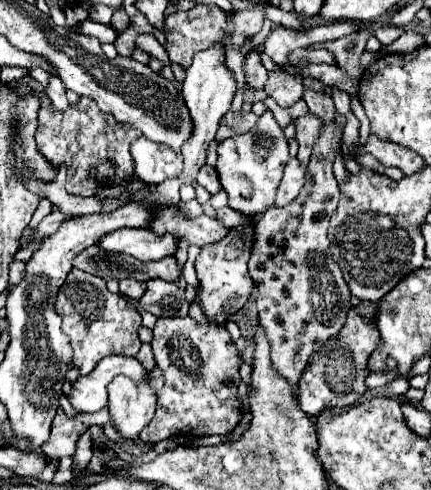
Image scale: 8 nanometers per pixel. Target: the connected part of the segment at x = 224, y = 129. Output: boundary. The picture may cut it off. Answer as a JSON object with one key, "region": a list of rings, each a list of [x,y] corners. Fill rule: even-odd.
{"region":[[[226,112],[220,120],[220,128],[218,128],[218,134],[216,134],[216,140],[222,142],[226,138],[232,138],[236,134],[244,134],[248,130],[254,128],[258,116],[248,112],[248,114],[242,114],[242,112]]]}

